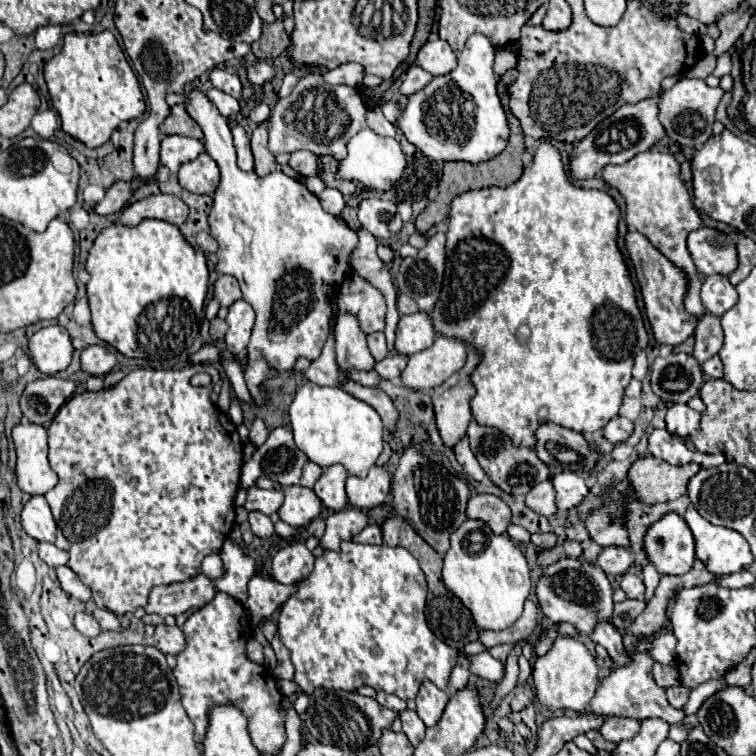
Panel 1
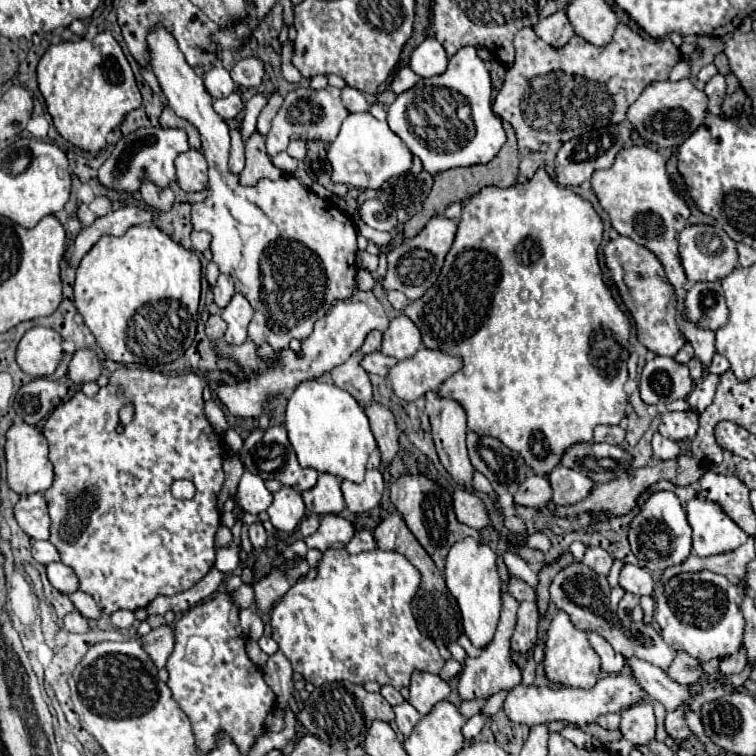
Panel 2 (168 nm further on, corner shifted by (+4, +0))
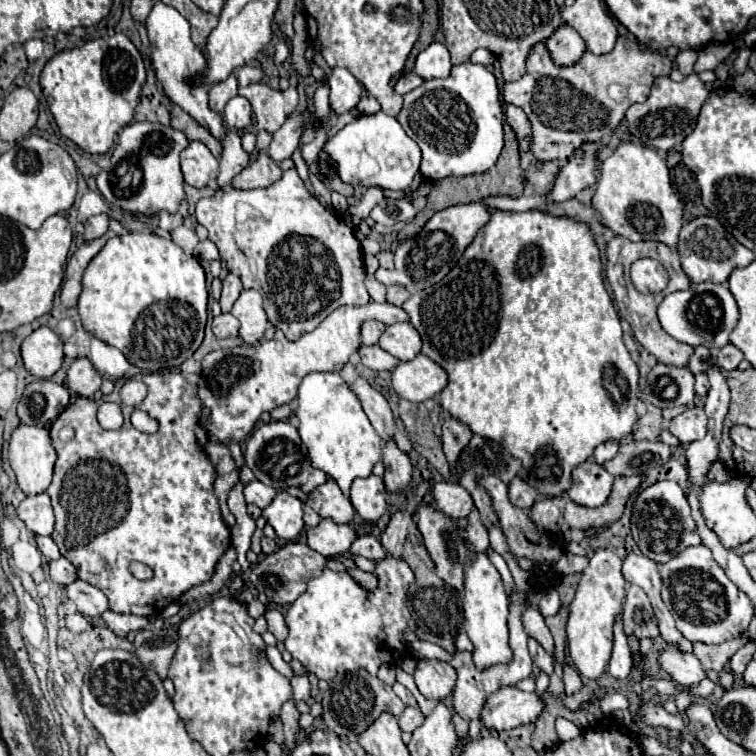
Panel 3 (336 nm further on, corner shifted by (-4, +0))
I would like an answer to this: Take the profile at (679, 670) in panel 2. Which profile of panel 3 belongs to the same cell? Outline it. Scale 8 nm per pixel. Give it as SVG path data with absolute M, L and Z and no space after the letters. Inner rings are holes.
M738 635L736 639L718 643L718 645L706 645L706 643L694 643L694 655L700 659L706 671L722 671L724 665L730 661L730 657L746 645L748 639L744 635Z

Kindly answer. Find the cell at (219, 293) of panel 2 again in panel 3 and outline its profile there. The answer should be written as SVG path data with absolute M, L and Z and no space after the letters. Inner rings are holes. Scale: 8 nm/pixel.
M228 275L224 281L222 281L222 297L220 297L220 305L222 305L222 311L226 313L226 311L230 311L232 309L232 305L234 305L234 301L238 299L238 295L240 295L240 291L244 289L242 287L242 281L236 277L236 275Z

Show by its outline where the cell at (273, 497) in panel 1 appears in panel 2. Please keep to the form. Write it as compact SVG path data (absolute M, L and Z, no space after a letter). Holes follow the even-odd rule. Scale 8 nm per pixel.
M248 471L240 479L236 497L238 497L242 509L252 515L266 511L272 505L272 493L264 487L264 481L258 475L252 475Z

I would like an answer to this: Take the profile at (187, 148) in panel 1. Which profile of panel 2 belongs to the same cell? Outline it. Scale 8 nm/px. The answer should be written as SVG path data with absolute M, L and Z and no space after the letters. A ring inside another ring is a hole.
M162 127L138 129L116 143L112 155L100 167L98 179L104 187L118 191L138 191L142 179L150 179L156 185L166 187L170 181L176 179L176 167L174 167L176 155L188 149L190 149L188 137L180 129L162 129Z

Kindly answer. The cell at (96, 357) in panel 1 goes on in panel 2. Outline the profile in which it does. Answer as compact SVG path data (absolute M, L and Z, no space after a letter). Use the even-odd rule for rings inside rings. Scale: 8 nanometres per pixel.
M78 349L70 361L68 367L68 377L74 383L86 383L86 381L96 381L102 373L102 363L96 351L92 349Z

